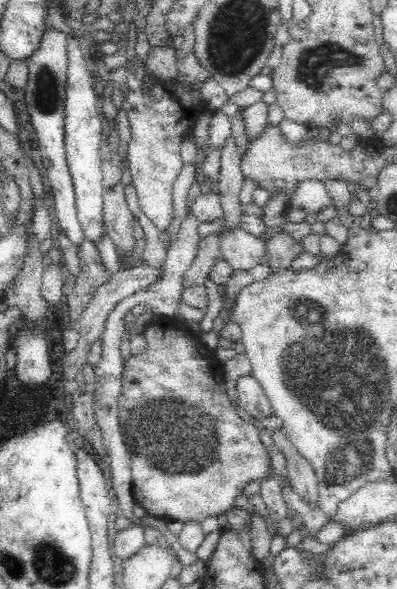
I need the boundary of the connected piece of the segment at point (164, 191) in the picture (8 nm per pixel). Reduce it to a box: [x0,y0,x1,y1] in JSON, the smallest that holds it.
[122,80,206,231]

